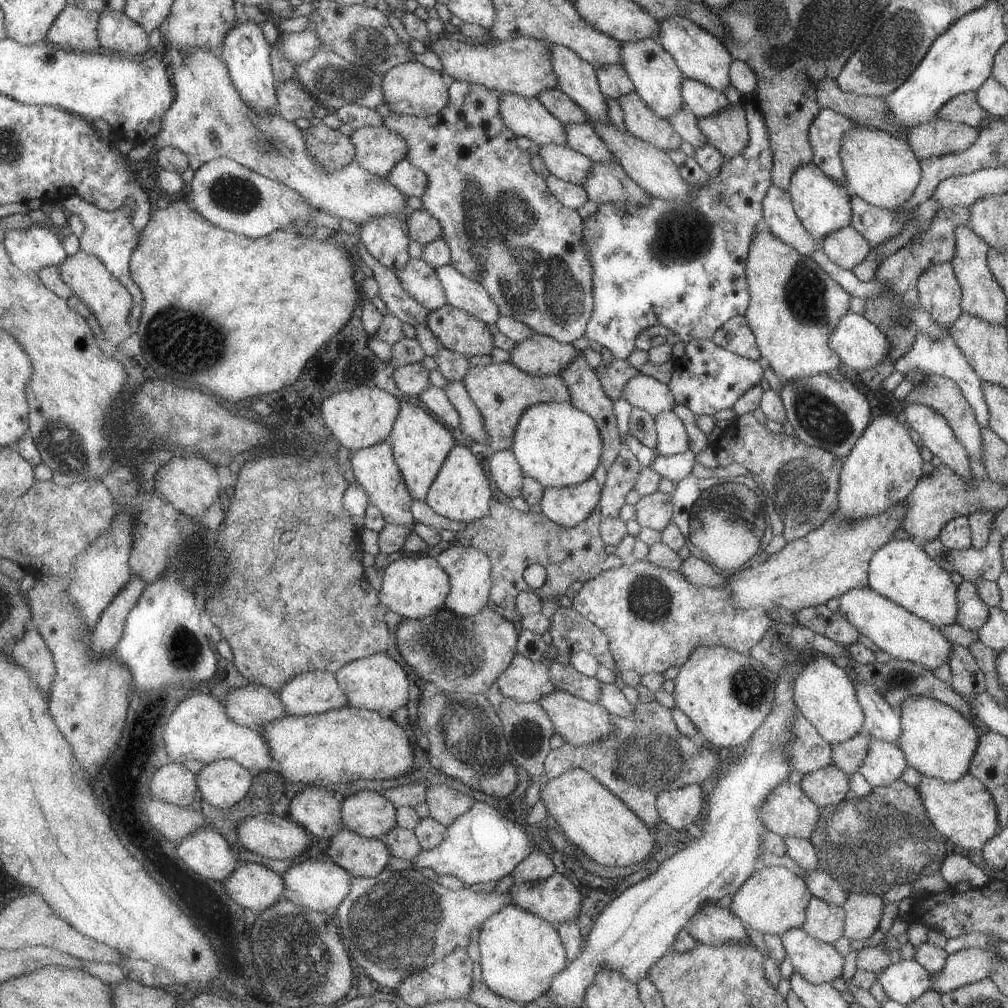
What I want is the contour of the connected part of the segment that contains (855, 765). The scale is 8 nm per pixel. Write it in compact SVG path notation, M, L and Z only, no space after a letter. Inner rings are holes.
M863 732L850 736L842 743L833 743L831 747L831 763L840 768L845 775L854 773L860 767L863 757L868 751L867 736Z

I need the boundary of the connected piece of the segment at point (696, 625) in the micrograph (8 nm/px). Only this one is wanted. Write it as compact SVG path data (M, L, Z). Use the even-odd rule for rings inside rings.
M625 560L620 567L600 572L597 576L585 581L579 592L570 592L569 595L572 602L572 607L578 613L581 613L581 616L584 616L587 620L590 620L595 626L597 626L597 628L600 628L603 631L603 634L608 638L608 651L614 660L615 668L619 671L633 670L633 672L636 672L639 677L647 673L662 674L671 667L680 667L689 658L689 655L693 652L693 650L695 650L695 647L698 646L727 647L733 649L734 651L740 652L741 654L747 655L753 644L755 644L758 640L761 640L762 634L765 631L772 630L771 626L775 624L765 615L764 610L756 608L733 608L730 603L729 593L723 587L698 588L693 586L688 580L685 580L685 577L679 571L662 569L661 567L652 565L644 560Z

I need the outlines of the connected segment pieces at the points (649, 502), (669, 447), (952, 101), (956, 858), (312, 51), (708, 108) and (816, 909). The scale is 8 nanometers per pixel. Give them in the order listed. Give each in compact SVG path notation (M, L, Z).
M655 491L640 497L633 506L634 520L643 529L647 527L661 532L670 523L672 502L667 493Z
M672 410L658 412L653 418L659 455L676 455L689 448L685 425Z
M969 91L955 95L944 102L936 112L935 118L942 121L963 123L975 128L986 116L989 114L977 104L975 91Z
M950 849L947 852L938 868L943 880L950 888L953 888L961 880L970 882L973 888L985 886L990 881L986 872L969 862L965 855L965 852L957 849Z
M306 29L298 33L282 32L275 45L294 65L311 60L323 48L320 37L315 31Z
M684 77L680 91L683 104L694 112L697 119L718 113L729 105L723 92L713 90L701 81Z
M812 896L807 903L801 928L813 938L831 943L842 935L844 918L842 907Z

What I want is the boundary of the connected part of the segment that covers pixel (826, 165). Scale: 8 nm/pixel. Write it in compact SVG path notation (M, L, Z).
M820 108L808 128L808 139L813 163L826 177L845 183L846 178L840 163L838 150L841 137L853 125L852 120L831 109Z

